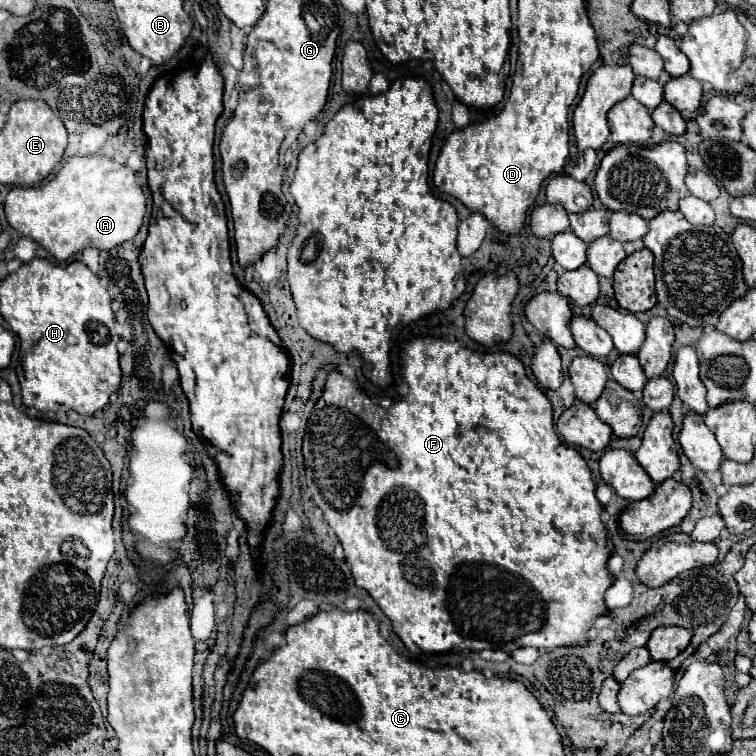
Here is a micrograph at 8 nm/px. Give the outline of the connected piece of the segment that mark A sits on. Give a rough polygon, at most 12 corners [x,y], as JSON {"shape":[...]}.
{"shape":[[72,157],[50,183],[12,187],[10,227],[60,263],[132,239],[134,171]]}

